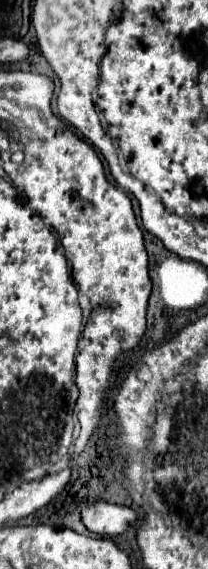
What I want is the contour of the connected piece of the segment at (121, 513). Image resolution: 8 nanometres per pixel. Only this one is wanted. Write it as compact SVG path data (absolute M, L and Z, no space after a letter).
M96 501L94 505L82 509L80 515L86 529L100 537L122 535L136 521L136 513L130 507L114 505L108 501Z

